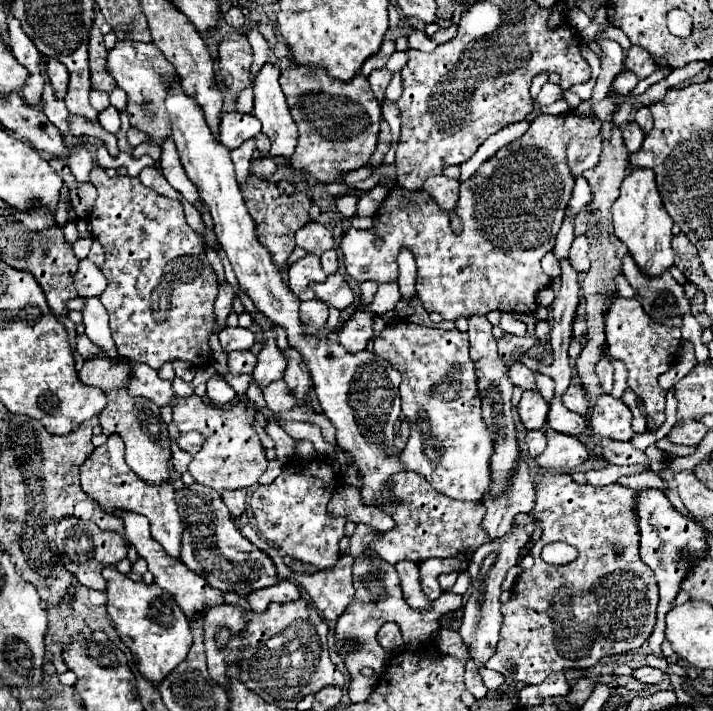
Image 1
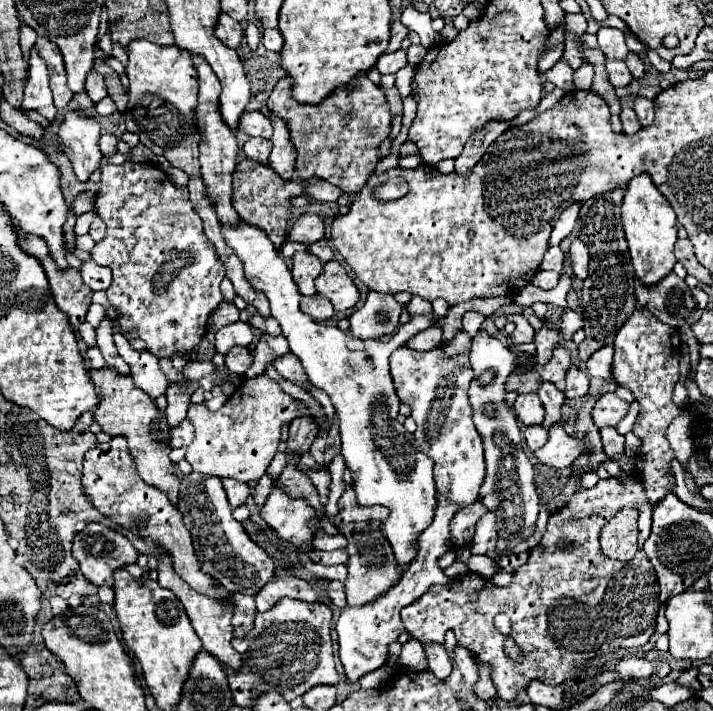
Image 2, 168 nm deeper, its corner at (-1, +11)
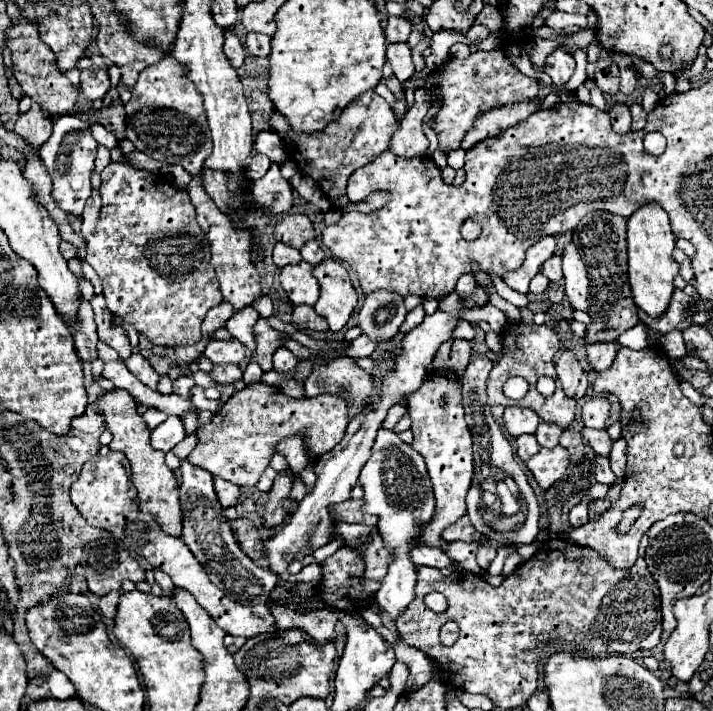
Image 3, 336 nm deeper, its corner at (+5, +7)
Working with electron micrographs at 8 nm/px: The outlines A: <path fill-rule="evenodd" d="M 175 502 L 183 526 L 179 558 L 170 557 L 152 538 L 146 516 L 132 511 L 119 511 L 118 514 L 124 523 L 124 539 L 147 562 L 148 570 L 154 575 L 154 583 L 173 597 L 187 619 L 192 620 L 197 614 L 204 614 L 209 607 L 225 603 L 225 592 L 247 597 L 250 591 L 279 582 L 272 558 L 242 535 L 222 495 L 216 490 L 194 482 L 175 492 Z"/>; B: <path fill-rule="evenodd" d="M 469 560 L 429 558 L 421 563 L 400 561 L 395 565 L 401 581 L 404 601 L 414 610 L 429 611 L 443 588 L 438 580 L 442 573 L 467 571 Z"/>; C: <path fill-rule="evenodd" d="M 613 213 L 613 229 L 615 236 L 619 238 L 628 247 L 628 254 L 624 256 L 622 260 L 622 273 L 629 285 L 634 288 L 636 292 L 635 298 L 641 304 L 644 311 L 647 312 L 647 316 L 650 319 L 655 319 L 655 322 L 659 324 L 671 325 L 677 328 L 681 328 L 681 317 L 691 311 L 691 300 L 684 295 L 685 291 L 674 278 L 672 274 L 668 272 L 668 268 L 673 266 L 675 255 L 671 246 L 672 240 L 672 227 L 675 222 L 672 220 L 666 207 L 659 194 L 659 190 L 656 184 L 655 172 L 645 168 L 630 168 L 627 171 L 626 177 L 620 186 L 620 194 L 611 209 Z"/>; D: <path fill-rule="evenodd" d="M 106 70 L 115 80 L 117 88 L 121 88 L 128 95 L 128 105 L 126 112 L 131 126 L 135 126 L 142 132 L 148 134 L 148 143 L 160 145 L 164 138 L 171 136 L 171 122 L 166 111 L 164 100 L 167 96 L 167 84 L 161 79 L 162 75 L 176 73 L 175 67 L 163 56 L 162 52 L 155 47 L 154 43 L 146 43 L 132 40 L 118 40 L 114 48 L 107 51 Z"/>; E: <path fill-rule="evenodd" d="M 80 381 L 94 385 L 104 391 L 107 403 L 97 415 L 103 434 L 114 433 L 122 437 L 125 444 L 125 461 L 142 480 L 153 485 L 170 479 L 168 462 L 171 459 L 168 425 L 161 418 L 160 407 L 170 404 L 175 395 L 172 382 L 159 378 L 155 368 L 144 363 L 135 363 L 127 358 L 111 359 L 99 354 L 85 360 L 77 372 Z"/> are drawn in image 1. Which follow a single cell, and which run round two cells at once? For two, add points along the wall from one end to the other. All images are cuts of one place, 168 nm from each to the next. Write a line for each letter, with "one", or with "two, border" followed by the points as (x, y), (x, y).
A: two, border (180, 557), (192, 571), (223, 593)
B: two, border (419, 563), (417, 568), (419, 585), (431, 602)
C: two, border (628, 253), (633, 261), (648, 275), (657, 275), (667, 269)
D: one
E: two, border (134, 362), (131, 365), (127, 390), (132, 395), (149, 399), (159, 407)

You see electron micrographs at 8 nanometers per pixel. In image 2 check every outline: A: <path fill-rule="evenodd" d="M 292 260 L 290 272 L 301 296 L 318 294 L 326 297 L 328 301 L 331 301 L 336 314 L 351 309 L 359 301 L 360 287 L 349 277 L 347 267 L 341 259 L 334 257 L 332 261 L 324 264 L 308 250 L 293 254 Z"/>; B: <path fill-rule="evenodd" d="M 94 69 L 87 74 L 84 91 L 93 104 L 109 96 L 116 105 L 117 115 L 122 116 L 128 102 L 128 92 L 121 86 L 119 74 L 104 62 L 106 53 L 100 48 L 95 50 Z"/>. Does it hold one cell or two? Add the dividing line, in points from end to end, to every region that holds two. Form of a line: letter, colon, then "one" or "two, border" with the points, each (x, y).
A: two, border (324, 264), (323, 271), (314, 281), (317, 293)
B: two, border (94, 69), (104, 77), (108, 95)

